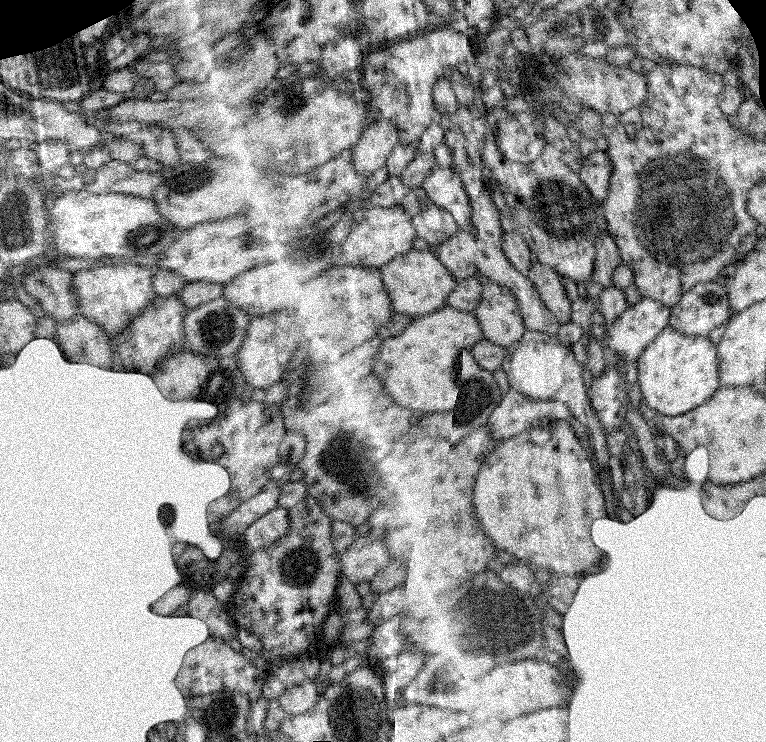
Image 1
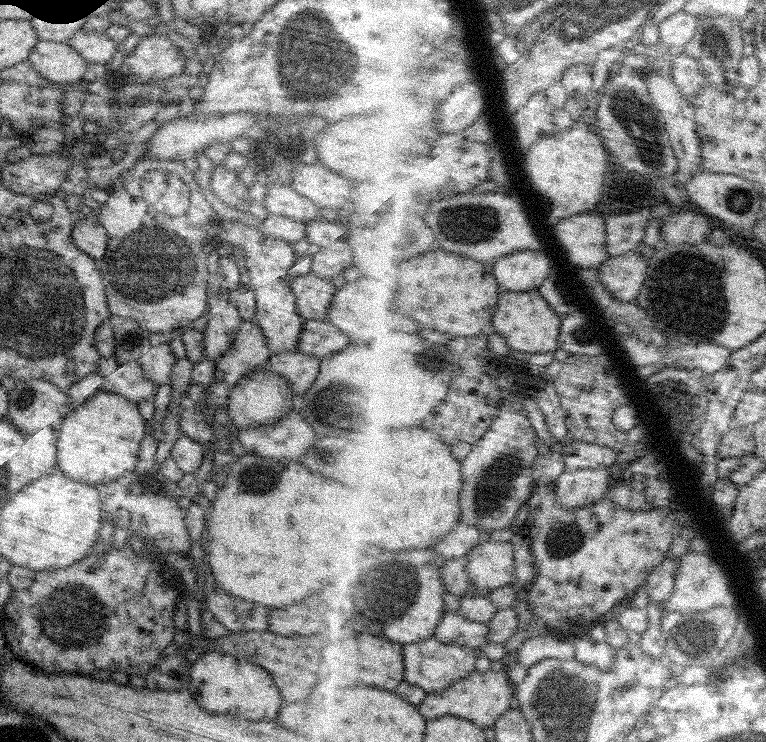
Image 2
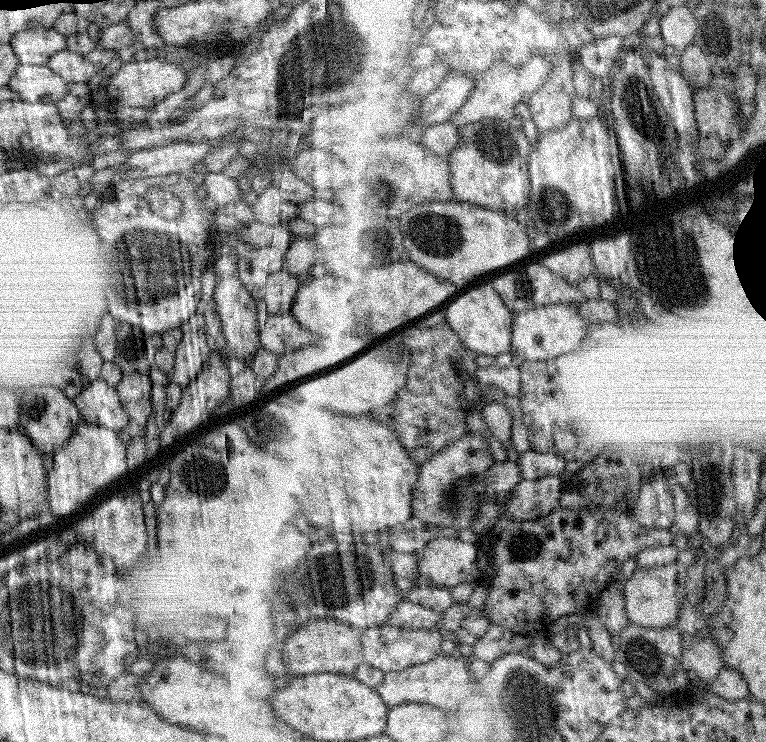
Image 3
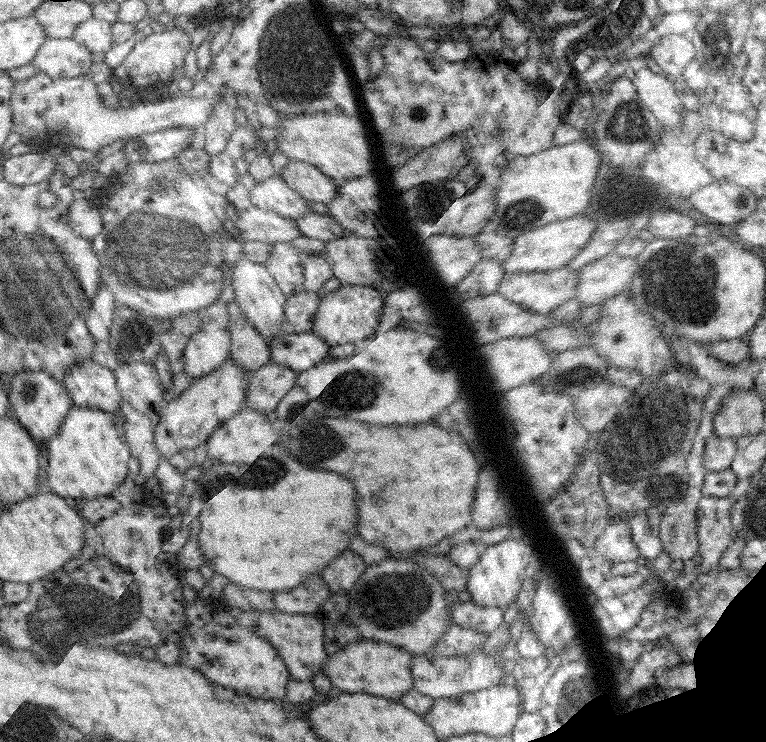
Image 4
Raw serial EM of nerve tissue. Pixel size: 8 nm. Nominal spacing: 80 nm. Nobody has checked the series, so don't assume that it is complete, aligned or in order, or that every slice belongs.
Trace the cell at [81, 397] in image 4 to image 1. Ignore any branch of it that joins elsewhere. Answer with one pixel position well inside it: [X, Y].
[628, 335]

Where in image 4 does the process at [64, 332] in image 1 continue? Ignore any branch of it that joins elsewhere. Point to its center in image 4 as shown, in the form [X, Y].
[606, 277]

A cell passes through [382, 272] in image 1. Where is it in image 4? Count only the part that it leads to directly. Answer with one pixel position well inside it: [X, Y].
[351, 314]

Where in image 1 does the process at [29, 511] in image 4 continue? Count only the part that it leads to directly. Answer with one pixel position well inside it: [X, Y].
[733, 436]

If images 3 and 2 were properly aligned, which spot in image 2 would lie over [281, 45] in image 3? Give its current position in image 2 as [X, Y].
[274, 23]

